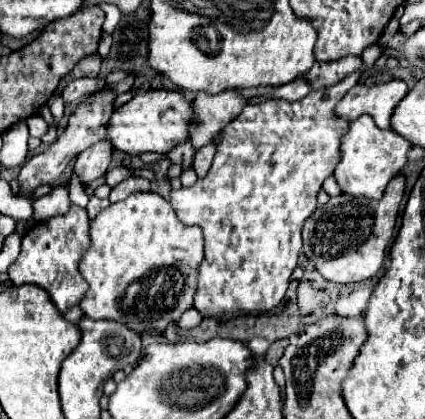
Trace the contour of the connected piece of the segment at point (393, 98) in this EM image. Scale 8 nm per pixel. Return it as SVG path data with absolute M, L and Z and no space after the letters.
M390 80L386 84L366 86L356 84L342 102L338 102L336 112L346 120L356 120L362 114L374 118L378 128L390 128L390 118L398 102L408 94L404 80Z

